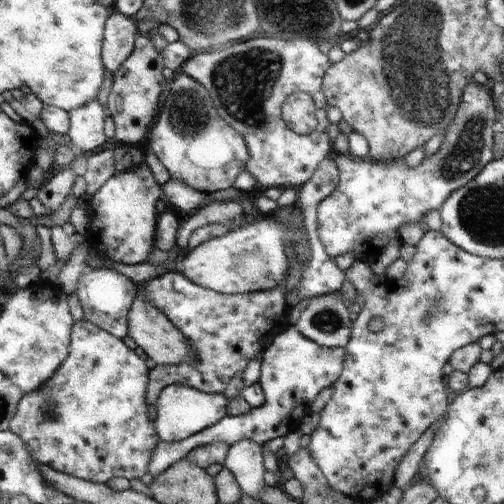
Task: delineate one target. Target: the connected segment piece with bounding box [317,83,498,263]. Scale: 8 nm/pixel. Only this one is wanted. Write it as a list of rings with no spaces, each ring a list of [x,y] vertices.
[[[468,83],[458,114],[447,128],[439,150],[433,156],[425,157],[419,166],[410,168],[403,160],[380,163],[337,152],[333,158],[339,170],[337,187],[317,206],[317,231],[326,253],[332,258],[354,253],[368,263],[399,236],[401,226],[418,223],[425,212],[442,207],[454,192],[475,179],[494,158],[494,122],[498,122],[496,106],[490,102],[490,94],[482,85]]]

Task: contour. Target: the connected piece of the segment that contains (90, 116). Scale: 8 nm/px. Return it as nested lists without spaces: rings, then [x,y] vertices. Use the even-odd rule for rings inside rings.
[[[98,99],[71,112],[69,136],[79,152],[96,152],[108,142],[106,117],[104,106]]]

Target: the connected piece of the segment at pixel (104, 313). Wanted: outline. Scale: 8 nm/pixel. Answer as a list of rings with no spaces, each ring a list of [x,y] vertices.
[[[99,268],[94,269],[82,278],[76,293],[84,306],[86,320],[90,320],[92,324],[99,325],[100,328],[106,329],[107,332],[120,339],[129,336],[129,315],[136,298],[141,294],[139,284],[118,270]]]

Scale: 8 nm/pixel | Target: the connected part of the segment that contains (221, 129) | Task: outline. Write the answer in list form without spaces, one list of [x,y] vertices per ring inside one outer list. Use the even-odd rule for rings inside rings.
[[[188,73],[177,74],[170,98],[159,120],[150,130],[145,149],[154,152],[172,178],[184,181],[196,190],[212,194],[233,187],[236,177],[246,171],[251,158],[244,136],[220,116],[211,92]]]

